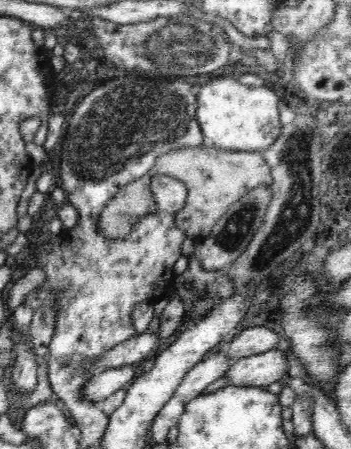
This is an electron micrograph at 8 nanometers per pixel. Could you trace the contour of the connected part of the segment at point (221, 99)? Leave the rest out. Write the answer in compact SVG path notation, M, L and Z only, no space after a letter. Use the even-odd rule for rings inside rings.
M230 77L200 86L195 112L206 146L232 152L263 152L281 134L278 97L269 87L251 87Z

